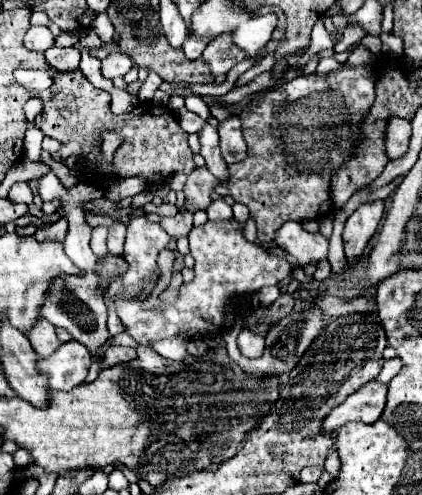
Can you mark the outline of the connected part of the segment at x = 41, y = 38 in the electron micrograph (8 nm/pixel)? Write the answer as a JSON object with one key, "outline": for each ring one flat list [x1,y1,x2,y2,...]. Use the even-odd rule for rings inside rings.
{"outline":[[31,27,25,35,25,47,31,51,47,51,49,47,53,47,53,33,47,27]]}

